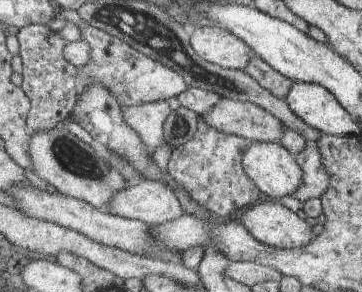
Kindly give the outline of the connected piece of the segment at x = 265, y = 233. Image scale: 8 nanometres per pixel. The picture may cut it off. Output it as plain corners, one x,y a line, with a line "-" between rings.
278,200
253,206
242,214
241,222
256,239
278,249
300,249
316,239
310,222

